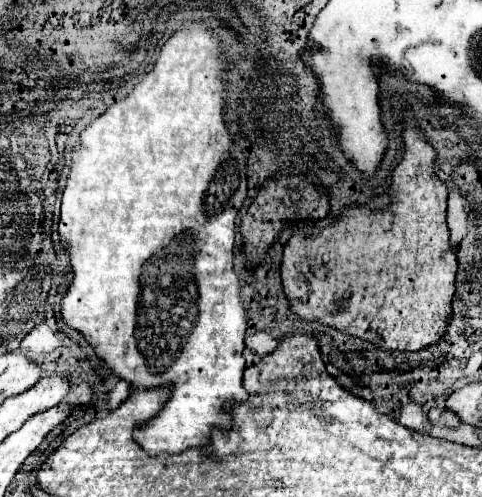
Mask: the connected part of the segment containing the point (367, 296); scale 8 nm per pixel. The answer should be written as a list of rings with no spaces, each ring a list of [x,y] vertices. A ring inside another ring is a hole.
[[[409,114],[407,130],[403,134],[403,160],[393,172],[393,184],[389,190],[393,204],[375,212],[367,206],[347,208],[343,210],[343,216],[329,224],[319,236],[293,236],[283,252],[281,264],[283,292],[289,300],[291,312],[303,320],[321,322],[391,352],[417,352],[443,338],[451,320],[451,298],[457,272],[457,256],[451,250],[449,228],[445,222],[447,186],[433,174],[435,150],[425,142],[411,118],[413,114]]]

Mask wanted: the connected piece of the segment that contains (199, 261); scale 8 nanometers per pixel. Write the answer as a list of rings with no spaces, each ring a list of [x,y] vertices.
[[[197,22],[197,24],[185,24],[183,26],[183,30],[179,30],[177,34],[173,34],[169,40],[167,40],[167,44],[163,46],[163,50],[161,50],[161,56],[159,56],[159,60],[157,60],[157,64],[155,64],[155,68],[153,68],[153,72],[149,72],[135,88],[133,88],[133,92],[125,98],[125,100],[121,100],[121,102],[117,102],[117,104],[113,104],[103,116],[99,116],[97,120],[93,120],[83,132],[81,132],[81,146],[73,152],[73,166],[71,166],[71,174],[69,174],[69,180],[67,180],[67,188],[65,188],[65,192],[63,192],[63,204],[61,204],[61,222],[59,222],[59,236],[61,236],[61,246],[67,250],[67,254],[69,254],[69,264],[71,264],[71,272],[73,272],[73,280],[71,280],[71,286],[67,288],[67,294],[61,298],[61,316],[63,316],[63,322],[69,326],[69,328],[73,328],[73,330],[77,330],[77,332],[81,332],[83,336],[85,336],[85,340],[93,346],[93,350],[95,350],[95,354],[97,354],[97,358],[99,360],[103,360],[105,362],[105,366],[117,376],[117,378],[121,378],[121,380],[125,380],[125,382],[129,382],[131,384],[131,388],[133,390],[149,390],[149,388],[169,388],[171,392],[169,392],[169,398],[167,398],[167,402],[165,402],[165,406],[151,418],[151,420],[147,420],[147,422],[143,422],[143,424],[139,424],[139,428],[135,428],[135,432],[133,432],[133,440],[149,454],[149,456],[157,456],[157,454],[161,454],[161,452],[167,452],[167,454],[179,454],[179,452],[183,452],[183,450],[187,450],[187,448],[203,448],[203,446],[207,446],[209,444],[209,438],[211,438],[211,430],[215,430],[215,428],[219,428],[219,430],[231,430],[231,426],[233,426],[233,422],[231,422],[231,414],[227,414],[227,406],[231,404],[231,406],[237,406],[237,404],[243,404],[243,400],[247,400],[247,392],[245,392],[245,388],[243,388],[243,370],[245,370],[245,358],[241,358],[241,354],[243,354],[243,348],[245,348],[245,344],[243,344],[243,338],[245,338],[245,328],[247,328],[247,316],[245,316],[245,308],[243,308],[243,302],[241,302],[241,296],[239,296],[239,278],[237,278],[237,274],[235,274],[235,270],[233,270],[233,242],[235,242],[235,220],[237,220],[237,214],[239,214],[239,210],[241,210],[241,206],[243,206],[243,200],[245,200],[245,196],[247,196],[247,180],[245,180],[245,172],[247,172],[247,164],[245,164],[245,154],[233,144],[233,140],[231,140],[231,136],[229,136],[229,132],[227,132],[227,126],[225,126],[225,120],[223,120],[223,92],[225,92],[225,84],[221,82],[221,74],[223,74],[223,68],[225,68],[225,64],[223,64],[223,58],[221,58],[221,52],[223,52],[223,46],[219,44],[219,40],[217,40],[217,36],[211,32],[211,30],[207,30],[201,22]]]

